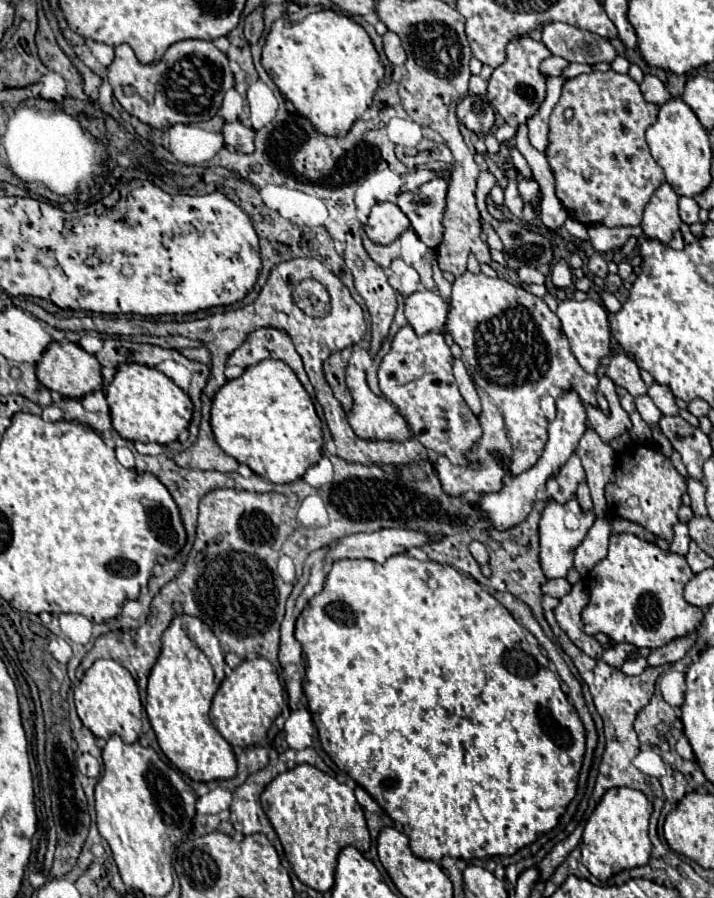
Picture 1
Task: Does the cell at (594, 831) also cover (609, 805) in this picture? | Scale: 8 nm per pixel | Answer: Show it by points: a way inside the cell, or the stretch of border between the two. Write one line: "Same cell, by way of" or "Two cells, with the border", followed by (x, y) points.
Same cell, by way of (593, 828)

